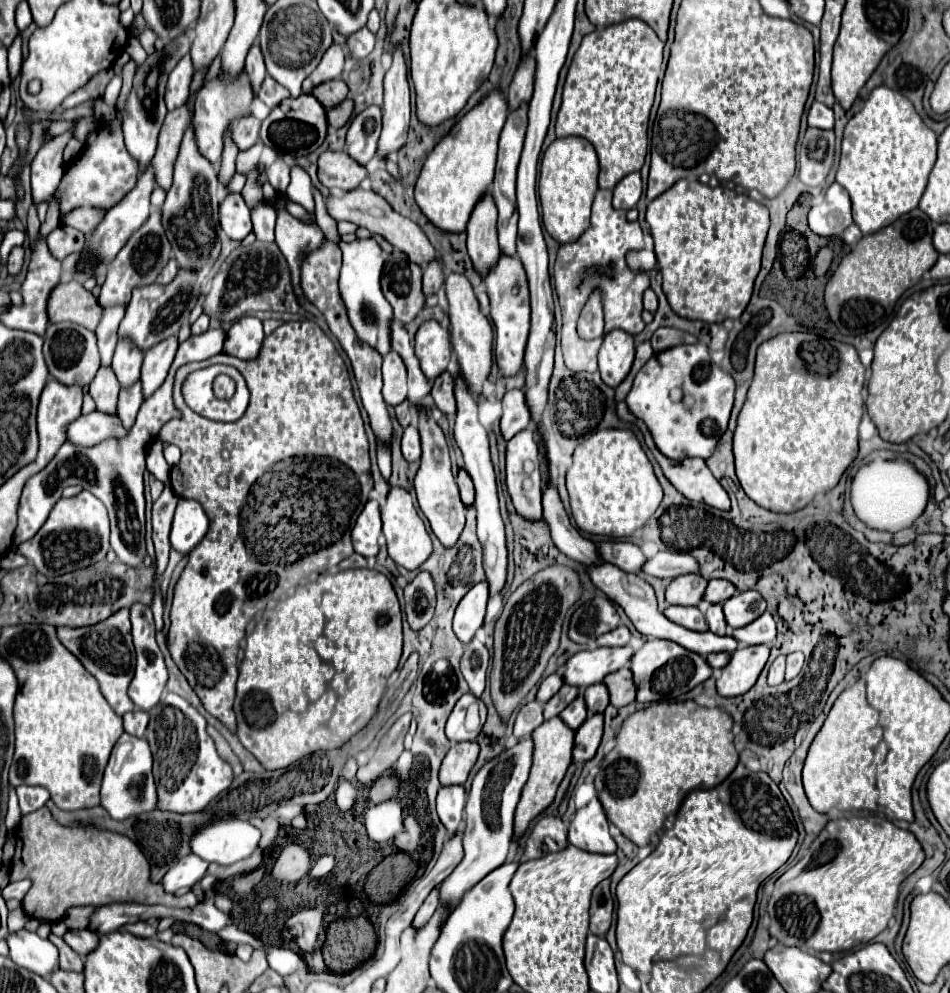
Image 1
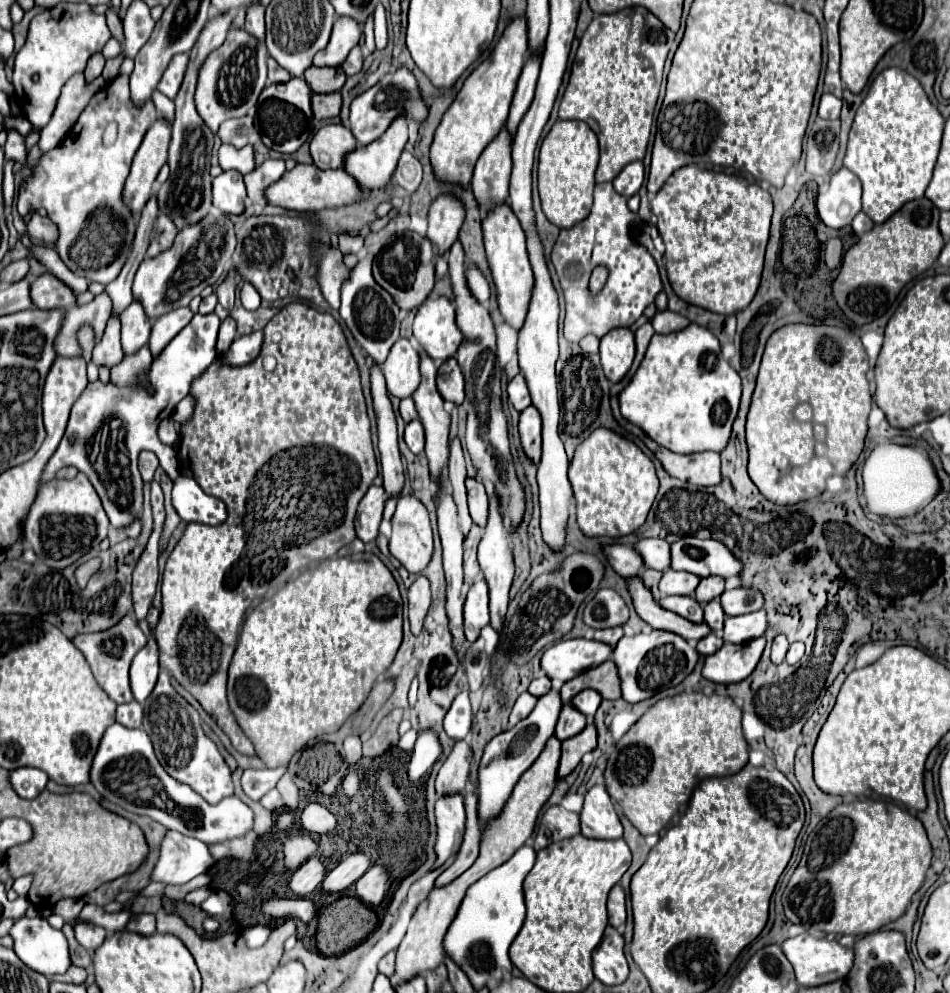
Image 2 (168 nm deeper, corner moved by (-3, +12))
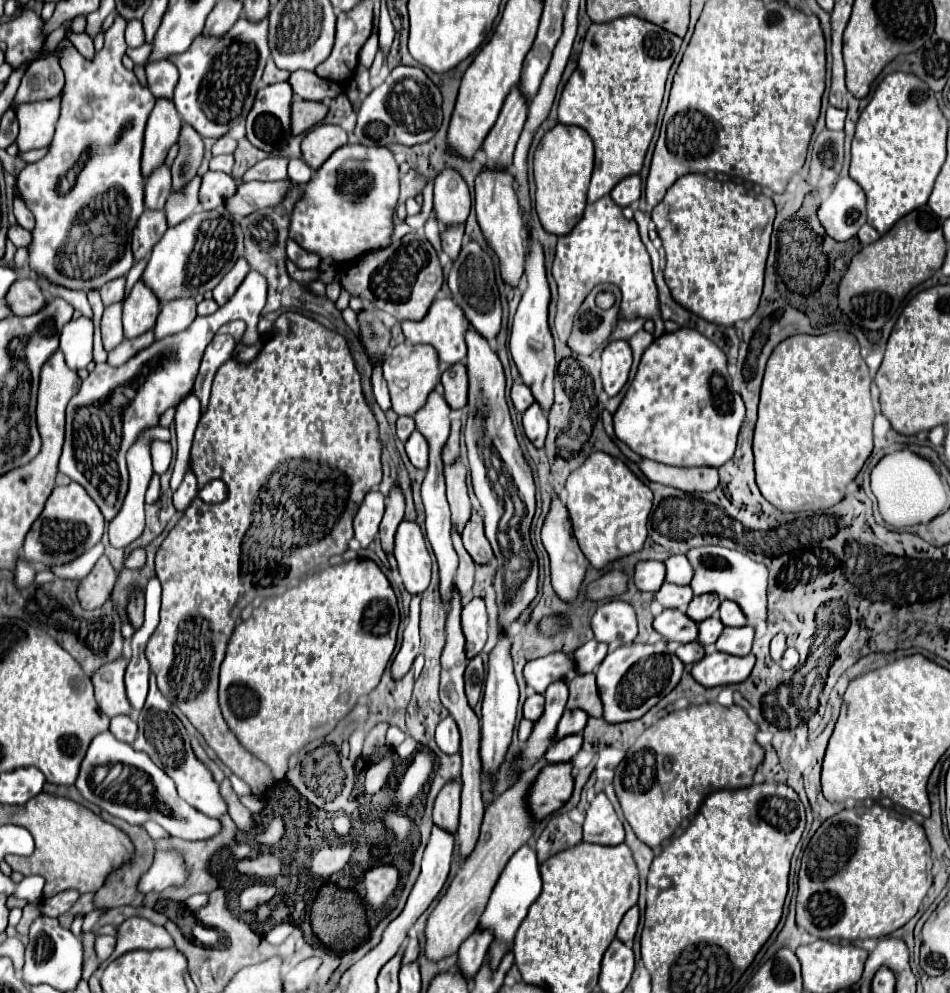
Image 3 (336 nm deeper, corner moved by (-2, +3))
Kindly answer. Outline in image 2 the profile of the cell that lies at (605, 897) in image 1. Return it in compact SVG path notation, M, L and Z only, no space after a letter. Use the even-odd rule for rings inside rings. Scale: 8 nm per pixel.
M614 885L608 895L608 923L612 927L622 927L626 921L626 895L620 885Z

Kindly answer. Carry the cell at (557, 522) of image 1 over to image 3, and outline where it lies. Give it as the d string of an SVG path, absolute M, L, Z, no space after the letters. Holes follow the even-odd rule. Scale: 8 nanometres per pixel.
M639 562L635 566L635 576L633 582L639 590L647 590L647 592L657 592L663 582L665 582L665 564L663 562Z

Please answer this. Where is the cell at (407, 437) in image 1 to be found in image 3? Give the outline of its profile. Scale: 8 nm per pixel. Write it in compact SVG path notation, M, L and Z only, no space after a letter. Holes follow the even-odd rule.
M417 430L409 436L409 440L405 442L405 450L407 450L407 456L411 460L411 464L415 468L421 468L421 470L427 470L427 458L429 458L429 444L425 440L425 436L421 436Z

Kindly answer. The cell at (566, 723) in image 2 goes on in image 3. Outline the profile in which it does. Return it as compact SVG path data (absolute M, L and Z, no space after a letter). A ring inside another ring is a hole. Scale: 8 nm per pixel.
M571 734L569 738L563 738L561 742L557 742L557 746L551 746L545 754L545 760L549 760L551 764L571 762L579 750L581 750L581 734L575 734L575 736Z

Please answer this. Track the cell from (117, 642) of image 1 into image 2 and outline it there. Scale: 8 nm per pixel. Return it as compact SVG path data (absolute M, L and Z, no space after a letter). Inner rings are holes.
M126 613L116 625L110 629L104 629L100 633L80 633L72 641L86 657L86 661L92 667L92 673L98 681L98 685L110 695L112 701L120 703L130 703L132 701L132 691L130 691L130 681L128 681L128 669L134 659L134 655L146 645L146 635L138 627L138 621L134 613Z

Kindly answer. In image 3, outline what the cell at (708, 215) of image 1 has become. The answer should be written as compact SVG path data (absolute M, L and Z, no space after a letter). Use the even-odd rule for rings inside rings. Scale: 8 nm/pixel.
M689 174L669 188L665 198L651 210L651 220L659 230L667 256L663 270L665 282L681 306L689 308L699 318L721 326L733 326L755 314L763 290L765 260L775 220L775 204L769 196L757 194L743 184L711 180L705 174Z

